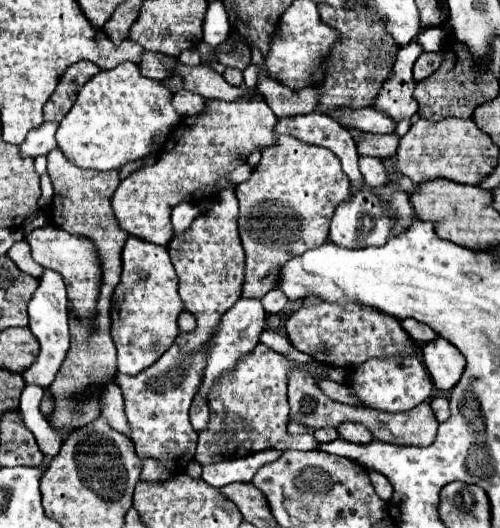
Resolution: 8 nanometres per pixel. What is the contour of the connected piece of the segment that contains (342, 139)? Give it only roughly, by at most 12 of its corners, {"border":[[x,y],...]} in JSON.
{"border":[[314,111],[282,117],[276,133],[322,145],[342,161],[352,187],[364,185],[350,131]]}

